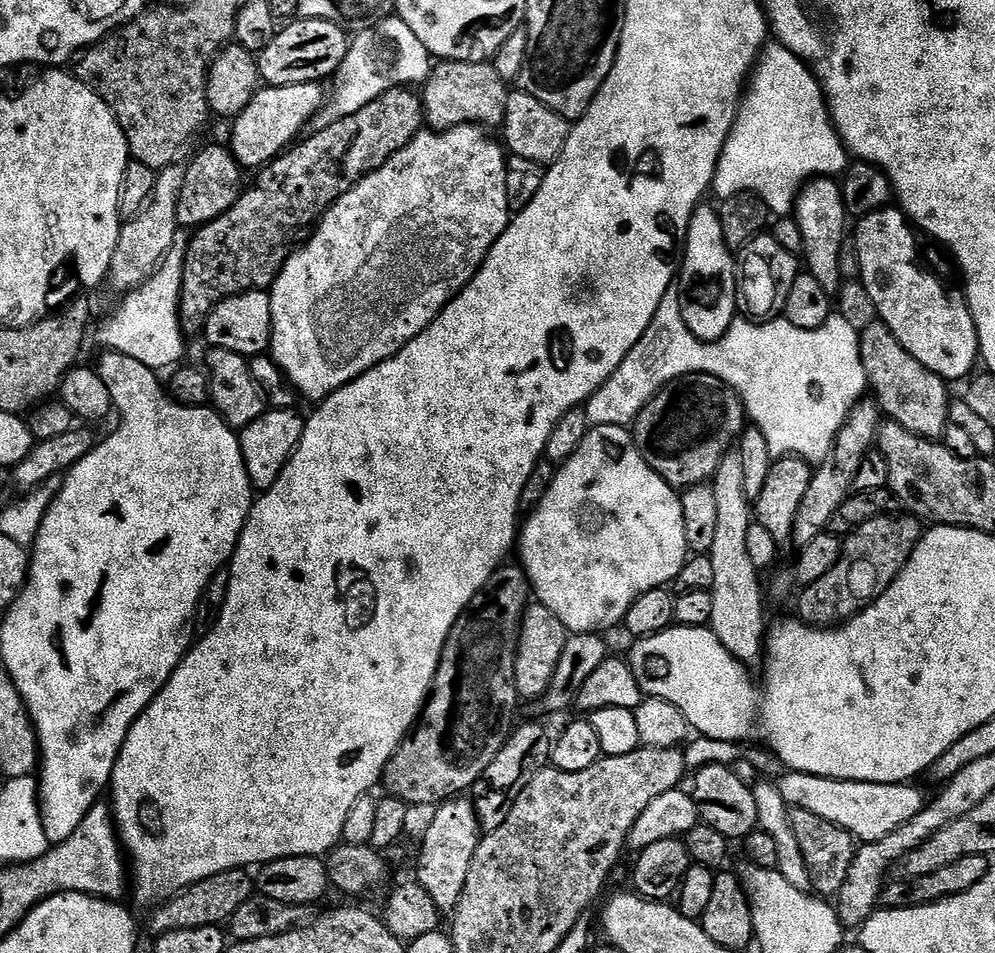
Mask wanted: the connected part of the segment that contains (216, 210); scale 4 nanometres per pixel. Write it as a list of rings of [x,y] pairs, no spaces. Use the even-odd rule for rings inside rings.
[[[212,144],[209,148],[202,149],[193,158],[192,165],[189,163],[184,169],[182,194],[178,194],[177,225],[181,229],[195,230],[226,214],[226,210],[234,206],[241,194],[242,185],[245,183],[243,175],[245,176],[245,173],[240,164],[225,145],[223,148],[220,144]]]

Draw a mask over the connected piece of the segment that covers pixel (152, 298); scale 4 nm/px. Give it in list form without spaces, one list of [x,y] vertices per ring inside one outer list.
[[[177,238],[156,273],[141,288],[135,288],[121,299],[124,301],[120,308],[114,309],[112,317],[100,328],[101,349],[130,354],[130,358],[138,358],[142,366],[153,370],[171,369],[181,363],[179,360],[184,356],[186,340],[186,334],[180,329],[180,290],[185,247],[185,241]]]

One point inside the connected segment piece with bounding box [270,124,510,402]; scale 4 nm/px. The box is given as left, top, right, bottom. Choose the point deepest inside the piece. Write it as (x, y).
(386, 258)

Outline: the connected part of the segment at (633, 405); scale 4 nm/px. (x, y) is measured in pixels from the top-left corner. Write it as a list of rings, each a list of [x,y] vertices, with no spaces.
[[[670,290],[666,294],[666,298],[662,298],[662,306],[658,306],[658,314],[654,314],[654,318],[650,322],[646,334],[642,334],[642,338],[638,338],[638,346],[634,346],[634,350],[630,350],[630,354],[626,354],[626,358],[622,358],[622,366],[618,366],[618,370],[614,370],[614,374],[610,374],[608,381],[583,405],[588,415],[589,425],[622,426],[623,428],[635,425],[638,414],[663,388],[667,388],[673,380],[678,380],[685,376],[693,376],[695,372],[698,374],[710,374],[714,378],[718,378],[722,382],[729,384],[738,393],[740,401],[744,404],[745,413],[750,417],[751,423],[755,427],[760,428],[762,434],[766,434],[766,442],[770,446],[770,454],[773,458],[799,456],[800,459],[808,461],[813,466],[820,464],[821,461],[824,461],[828,457],[836,441],[836,435],[842,430],[846,418],[852,412],[852,407],[860,403],[862,397],[870,388],[867,372],[863,368],[862,354],[860,353],[860,332],[854,326],[850,326],[850,322],[846,322],[846,318],[842,318],[838,314],[829,316],[827,322],[821,328],[815,328],[814,330],[802,330],[783,318],[777,318],[767,322],[757,322],[751,318],[737,318],[732,321],[730,330],[726,332],[723,338],[715,340],[712,344],[707,344],[704,340],[694,338],[694,334],[690,334],[690,330],[682,318],[681,293],[676,290]]]

